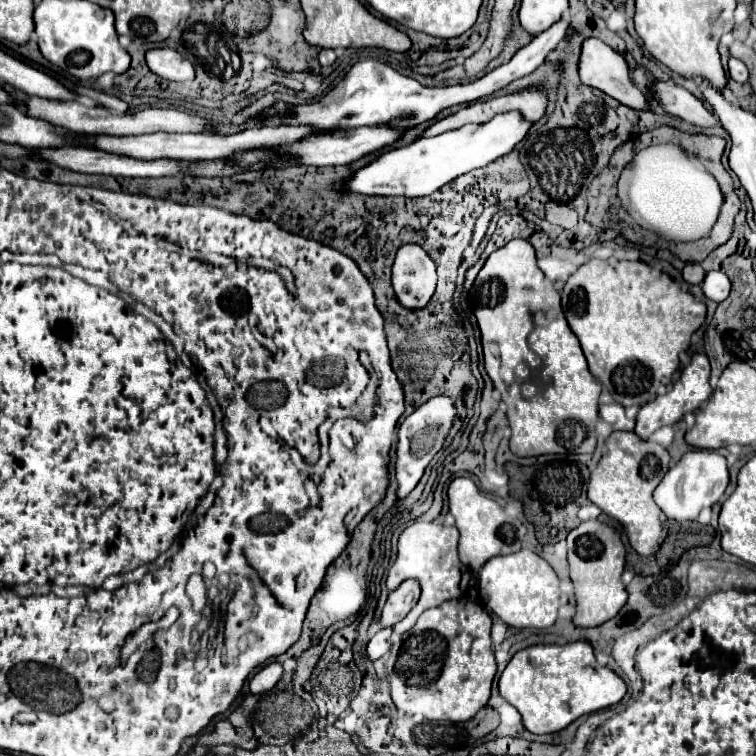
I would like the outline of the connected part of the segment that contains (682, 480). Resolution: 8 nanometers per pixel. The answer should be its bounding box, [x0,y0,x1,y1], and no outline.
[653,450,729,520]

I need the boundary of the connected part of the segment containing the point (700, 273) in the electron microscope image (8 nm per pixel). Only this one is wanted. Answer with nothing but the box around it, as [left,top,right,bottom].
[683,264,705,284]

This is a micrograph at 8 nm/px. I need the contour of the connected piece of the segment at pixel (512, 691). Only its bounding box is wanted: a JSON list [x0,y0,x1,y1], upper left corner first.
[499,640,627,734]

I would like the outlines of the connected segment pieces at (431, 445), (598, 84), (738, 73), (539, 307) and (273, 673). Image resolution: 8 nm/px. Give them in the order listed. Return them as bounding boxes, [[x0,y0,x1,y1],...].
[[397,396,457,498],[579,38,649,110],[729,58,749,82],[475,240,601,456],[249,662,283,696]]

